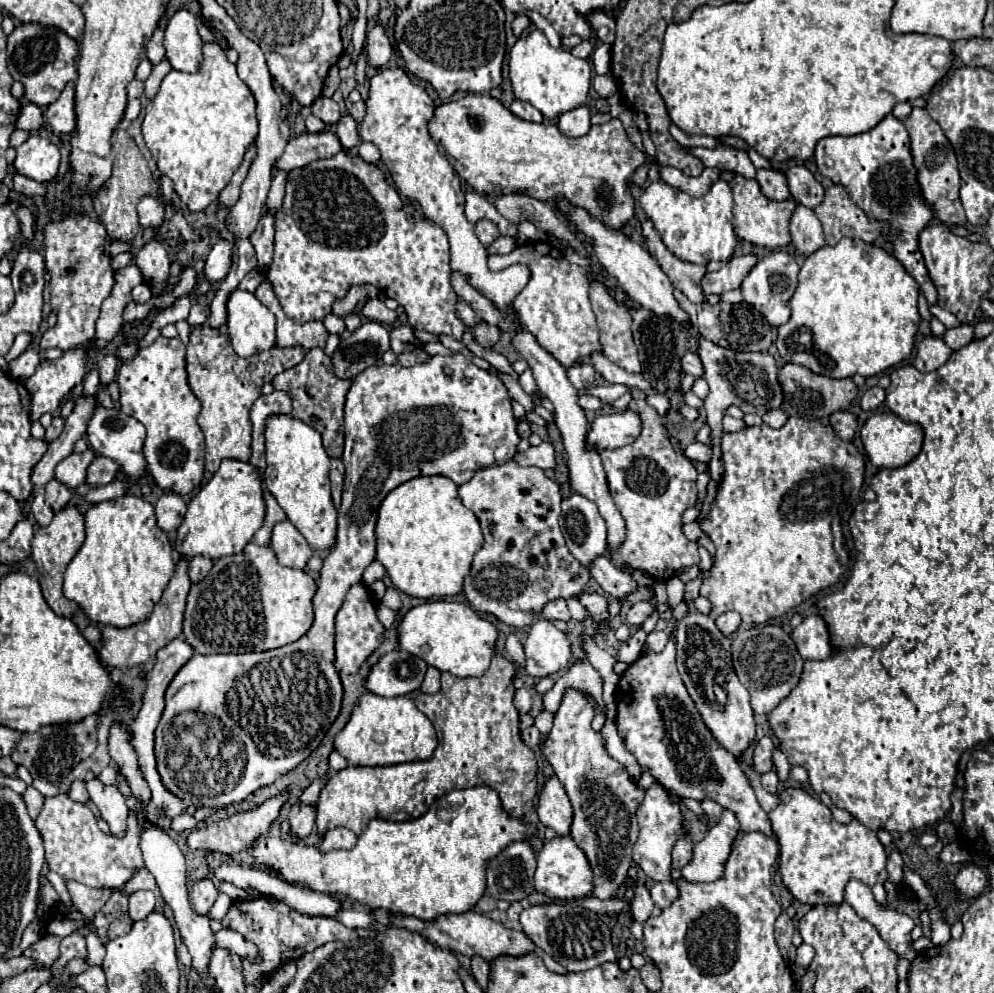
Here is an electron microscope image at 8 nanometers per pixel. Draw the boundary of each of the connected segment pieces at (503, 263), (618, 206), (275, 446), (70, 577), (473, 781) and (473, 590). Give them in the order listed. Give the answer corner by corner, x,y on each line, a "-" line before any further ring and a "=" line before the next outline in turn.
526,243
522,247
516,247
508,255
488,257
490,271
502,271
516,263
522,263
530,269
530,281
520,291
517,301
514,301
514,309
518,313
516,320
510,319
506,313
496,309
494,304
489,299
483,298
483,295
460,273
452,272
451,285
458,297
468,302
482,320
496,325
502,333
526,327
530,333
534,333
538,343
546,351
550,351
564,367
568,367
568,363
578,363
578,359
602,351
602,345
598,341
596,315
590,307
586,271
578,265
572,265
562,255
562,251
558,247
552,247
550,243
=
468,93
468,95
464,95
464,97
456,99
456,101
446,101
446,103
438,105
438,107
434,109
434,117
428,121
428,131
430,131
430,137
432,137
436,143
442,143
442,147
444,147
444,151
448,153
448,159
450,159
452,167
456,169
456,173
458,173
476,193
488,193
488,195
490,195
490,193
508,191
508,187
510,187
510,191
532,193
532,195
538,197
538,199
554,199
554,201
556,201
558,197
564,195
570,203
574,203
574,205
578,205
578,207
584,207
592,217
598,217
598,219
606,221
606,225
610,225
612,229
620,229
626,221
630,221
630,219
634,217
634,201
632,201
632,197
630,197
632,175
634,175
634,171
636,171
640,165
652,163
652,157
650,157
648,153
644,153
644,151
636,149
636,145
628,139
626,129
624,129
624,125
622,125
620,119
612,119
610,123
604,123
604,125
592,125
590,133
586,133
584,137
566,137
566,135
562,135
562,131
560,131
554,123
530,123
530,121
524,121
524,119
516,117
508,107
504,107
498,99
494,99
494,97
486,95
486,93
482,93
482,95
472,95
472,93
=
272,415
266,423
264,435
266,435
266,461
268,461
268,467
264,471
266,489
274,495
278,505
288,515
288,521
306,537
312,549
318,549
318,551
330,549
336,543
336,507
330,495
330,477
328,477
330,457
326,455
322,447
320,433
306,423
292,419
290,415
=
122,495
118,499
92,505
84,517
86,517
86,541
66,567
64,595
70,601
76,601
86,613
86,617
98,625
112,625
118,629
126,629
140,621
146,621
174,573
172,545
168,535
156,525
154,507
140,497
=
494,655
488,671
482,677
456,677
452,673
442,673
442,687
434,695
420,693
414,703
416,707
432,721
438,731
438,747
428,761
412,761
390,767
354,767
348,765
342,771
336,771
320,791
320,799
316,803
316,833
324,837
326,831
334,827
346,827
360,835
370,819
388,819
388,821
410,821
422,817
434,799
454,791
476,785
488,785
498,791
502,799
502,807
514,815
524,817
532,809
534,795
538,791
536,779
536,757
530,747
524,745
518,729
518,711
512,703
514,687
512,679
516,673
516,665
502,655
=
514,461
478,469
476,475
458,487
462,503
474,511
482,525
484,545
474,555
472,569
464,579
464,595
470,605
480,613
492,613
502,623
522,629
532,623
534,615
538,615
548,601
558,597
570,599
580,597
590,581
590,571
568,551
566,541
562,537
558,515
560,515
560,489
558,485
544,475
538,467
520,467

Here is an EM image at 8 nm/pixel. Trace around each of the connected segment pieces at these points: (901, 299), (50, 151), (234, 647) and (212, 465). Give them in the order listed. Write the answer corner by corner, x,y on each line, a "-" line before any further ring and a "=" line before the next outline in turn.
844,237
834,247
822,247
806,257
798,279
800,283
790,301
792,317
786,325
778,327
776,347
782,361
806,365
814,373
842,379
856,373
862,377
872,377
910,357
920,323
920,287
894,255
872,243
856,243
854,239
=
28,137
18,149
14,167
20,175
34,181
50,181
58,173
60,151
44,137
=
250,541
240,553
220,557
202,581
192,583
184,611
184,627
182,627
184,641
188,641
194,653
200,655
278,649
282,645
298,641
312,627
314,593
316,593
316,583
306,571
282,567
276,561
276,555
270,547
260,547
254,545
254,541
=
208,323
192,329
190,343
186,347
188,381
194,395
202,403
198,425
206,435
206,469
216,473
220,461
230,457
238,461
250,459
250,407
260,397
262,385
270,383
278,373
298,365
302,361
304,349
272,347
268,351
256,353
252,357
238,357
230,345
230,337
212,329

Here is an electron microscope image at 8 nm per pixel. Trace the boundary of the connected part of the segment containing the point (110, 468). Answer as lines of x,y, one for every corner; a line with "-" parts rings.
96,457
88,467
86,483
90,483
92,487
102,487
114,481
116,473
118,473
118,465
114,465
114,461
110,461
108,457

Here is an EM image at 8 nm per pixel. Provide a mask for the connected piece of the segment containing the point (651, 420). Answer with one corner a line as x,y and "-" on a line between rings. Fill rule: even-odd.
632,399
626,409
636,411
642,419
638,439
630,445
610,449
600,455
616,509
622,513
628,529
622,549
610,555
610,559
616,567
630,565
648,573
656,581
666,581
682,567
700,563
696,543
686,539
682,533
682,513
696,503
698,471
688,457
674,451
668,431
664,429
654,407
646,401

